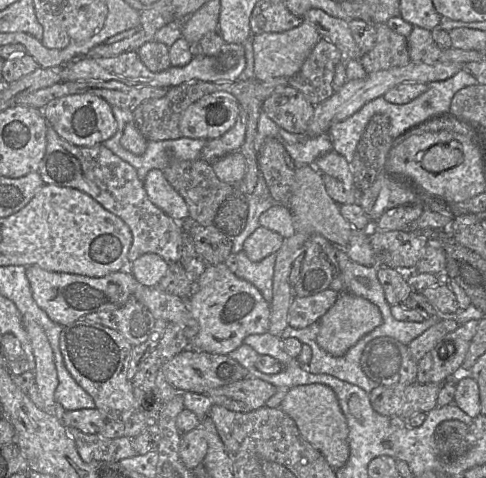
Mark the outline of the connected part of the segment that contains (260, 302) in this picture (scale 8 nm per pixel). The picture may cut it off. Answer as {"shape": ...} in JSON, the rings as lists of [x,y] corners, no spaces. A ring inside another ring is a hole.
{"shape":[[[225,263],[209,265],[194,282],[188,306],[199,323],[199,332],[190,341],[190,347],[213,354],[228,354],[243,344],[245,337],[262,334],[270,325],[270,304],[250,282],[236,276]]]}

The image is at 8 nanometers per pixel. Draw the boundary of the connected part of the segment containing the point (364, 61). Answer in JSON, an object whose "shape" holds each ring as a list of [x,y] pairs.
{"shape":[[[386,23],[374,24],[374,47],[359,60],[367,73],[405,66],[410,62],[408,41]]]}

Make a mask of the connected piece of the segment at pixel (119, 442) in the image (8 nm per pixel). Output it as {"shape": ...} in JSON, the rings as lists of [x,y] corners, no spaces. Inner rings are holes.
{"shape":[[[66,427],[74,440],[81,459],[92,461],[119,462],[138,455],[132,446],[132,439],[124,436],[116,439],[101,438],[98,434],[85,434],[74,427]]]}

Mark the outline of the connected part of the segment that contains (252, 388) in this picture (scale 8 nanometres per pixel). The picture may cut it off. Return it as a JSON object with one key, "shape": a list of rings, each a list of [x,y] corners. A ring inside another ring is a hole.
{"shape":[[[253,376],[217,387],[205,393],[214,404],[234,412],[250,412],[262,406],[276,393],[276,387]]]}

